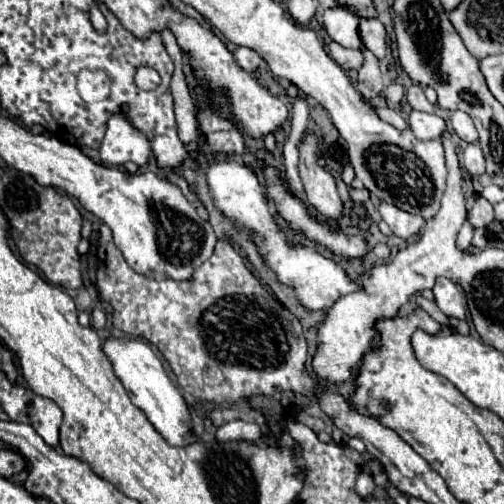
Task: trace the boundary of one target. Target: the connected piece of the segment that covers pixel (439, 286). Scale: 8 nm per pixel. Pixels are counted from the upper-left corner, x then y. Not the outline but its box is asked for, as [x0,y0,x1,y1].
[433,277,465,321]

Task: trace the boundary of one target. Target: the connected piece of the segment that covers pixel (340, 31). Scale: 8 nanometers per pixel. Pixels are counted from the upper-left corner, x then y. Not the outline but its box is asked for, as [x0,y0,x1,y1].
[323,7,359,49]

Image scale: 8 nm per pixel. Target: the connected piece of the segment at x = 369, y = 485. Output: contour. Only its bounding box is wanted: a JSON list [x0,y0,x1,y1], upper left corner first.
[357,471,375,497]

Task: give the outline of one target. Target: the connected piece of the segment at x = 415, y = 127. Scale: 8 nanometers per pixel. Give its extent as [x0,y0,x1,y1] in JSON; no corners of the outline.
[409,111,447,139]

